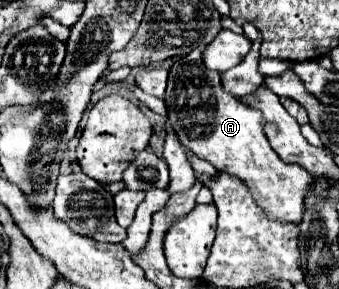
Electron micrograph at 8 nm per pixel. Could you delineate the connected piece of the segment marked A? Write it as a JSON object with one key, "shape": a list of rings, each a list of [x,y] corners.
{"shape":[[[193,48],[171,66],[165,104],[169,122],[187,150],[211,162],[219,172],[241,178],[257,192],[257,202],[269,218],[293,224],[301,222],[305,190],[313,182],[313,176],[305,168],[287,164],[277,156],[263,132],[261,110],[225,92],[219,72],[203,66],[203,48]]]}

